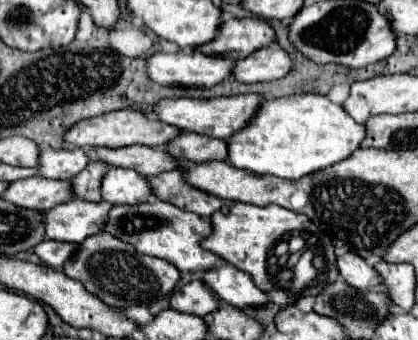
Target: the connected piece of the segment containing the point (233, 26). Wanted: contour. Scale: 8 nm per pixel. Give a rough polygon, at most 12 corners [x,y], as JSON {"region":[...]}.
{"region":[[232,18],[208,44],[208,56],[268,46],[274,30],[258,18]]}

